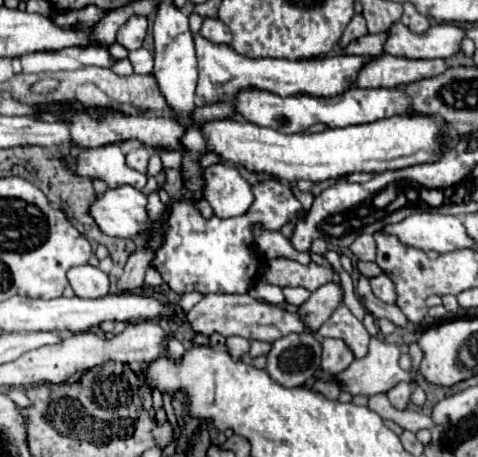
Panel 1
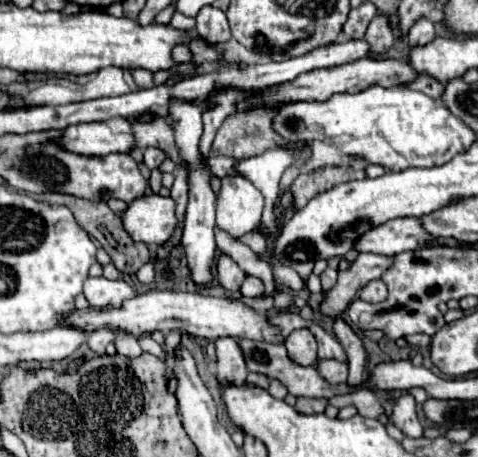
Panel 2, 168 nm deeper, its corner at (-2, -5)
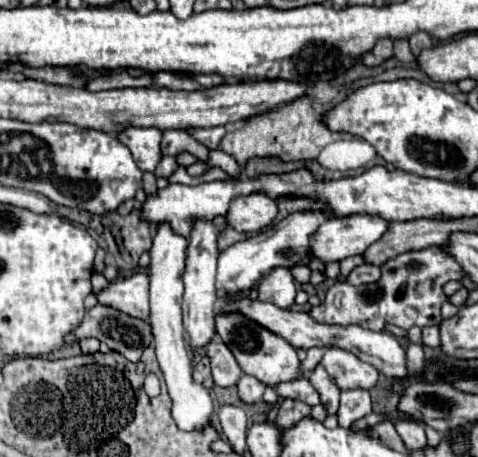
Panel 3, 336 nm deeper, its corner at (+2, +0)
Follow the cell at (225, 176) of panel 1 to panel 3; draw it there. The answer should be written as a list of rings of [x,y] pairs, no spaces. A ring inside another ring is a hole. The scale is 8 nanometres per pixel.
[[[253,193],[253,195],[239,195],[229,203],[227,211],[227,223],[235,231],[261,231],[265,229],[273,217],[277,215],[277,205],[273,199],[269,199],[263,193]]]

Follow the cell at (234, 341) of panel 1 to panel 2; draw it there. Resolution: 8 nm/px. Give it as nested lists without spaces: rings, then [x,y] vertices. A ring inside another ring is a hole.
[[[217,338],[217,380],[223,386],[243,384],[247,378],[247,366],[241,354],[241,348],[235,338]]]

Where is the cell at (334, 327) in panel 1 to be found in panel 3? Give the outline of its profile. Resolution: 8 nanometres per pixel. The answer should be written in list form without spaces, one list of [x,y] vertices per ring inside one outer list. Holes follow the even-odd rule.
[[[349,389],[341,391],[341,405],[337,411],[339,425],[349,427],[353,421],[371,413],[371,397],[365,389]]]

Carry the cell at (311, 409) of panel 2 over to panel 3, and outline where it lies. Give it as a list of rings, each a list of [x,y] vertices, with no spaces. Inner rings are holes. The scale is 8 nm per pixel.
[[[283,399],[281,403],[281,409],[279,409],[279,415],[277,415],[277,425],[287,429],[287,427],[293,427],[299,419],[307,417],[311,413],[311,407],[303,401],[295,401],[295,399]]]

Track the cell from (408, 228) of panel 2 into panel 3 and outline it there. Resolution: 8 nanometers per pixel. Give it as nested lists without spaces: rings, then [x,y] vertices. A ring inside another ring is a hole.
[[[349,215],[349,217],[333,217],[325,221],[319,231],[311,239],[311,253],[321,259],[323,263],[329,261],[343,261],[345,257],[361,255],[371,243],[381,239],[389,229],[389,221],[381,219],[379,215]]]

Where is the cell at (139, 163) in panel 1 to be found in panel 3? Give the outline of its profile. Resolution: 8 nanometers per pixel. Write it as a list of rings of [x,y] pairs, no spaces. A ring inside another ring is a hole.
[[[165,131],[161,139],[161,155],[177,155],[181,151],[189,151],[201,161],[209,159],[209,149],[197,143],[187,131]]]

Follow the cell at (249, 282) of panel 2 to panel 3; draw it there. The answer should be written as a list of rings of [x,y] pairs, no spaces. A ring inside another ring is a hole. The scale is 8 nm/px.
[[[277,267],[259,281],[259,299],[269,301],[281,309],[289,309],[295,299],[295,289],[291,289],[293,275],[289,269]]]

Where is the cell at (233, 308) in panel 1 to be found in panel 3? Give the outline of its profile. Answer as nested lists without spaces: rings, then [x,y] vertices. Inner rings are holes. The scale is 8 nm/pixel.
[[[341,347],[327,349],[321,359],[321,365],[339,385],[339,389],[371,389],[379,377],[379,371],[373,365],[357,359],[353,353]]]

